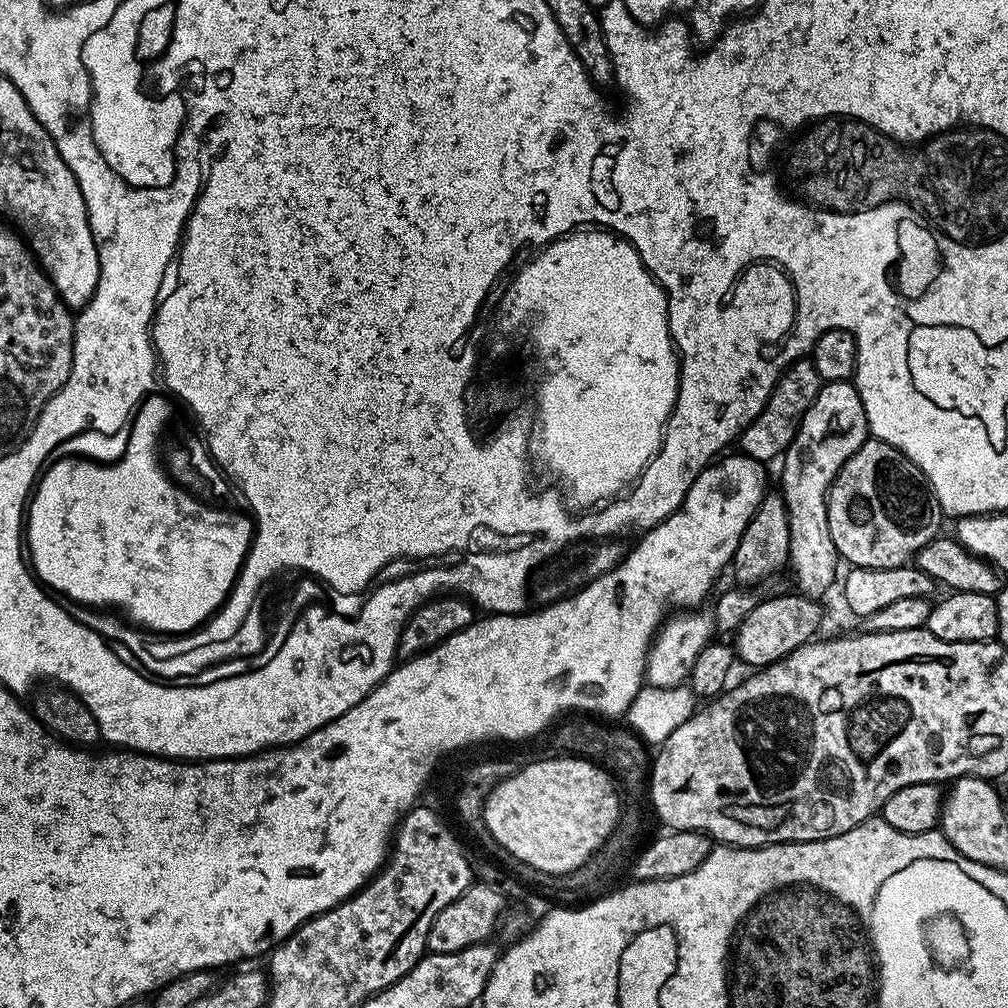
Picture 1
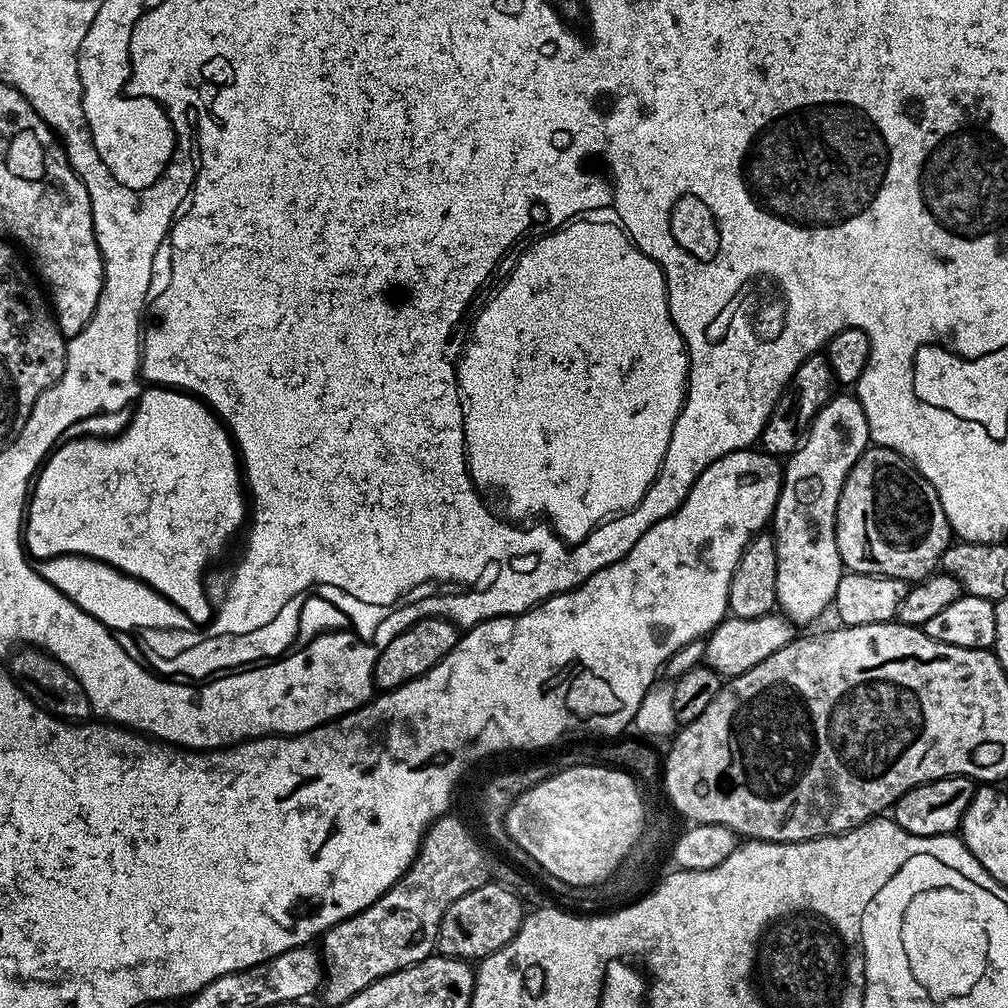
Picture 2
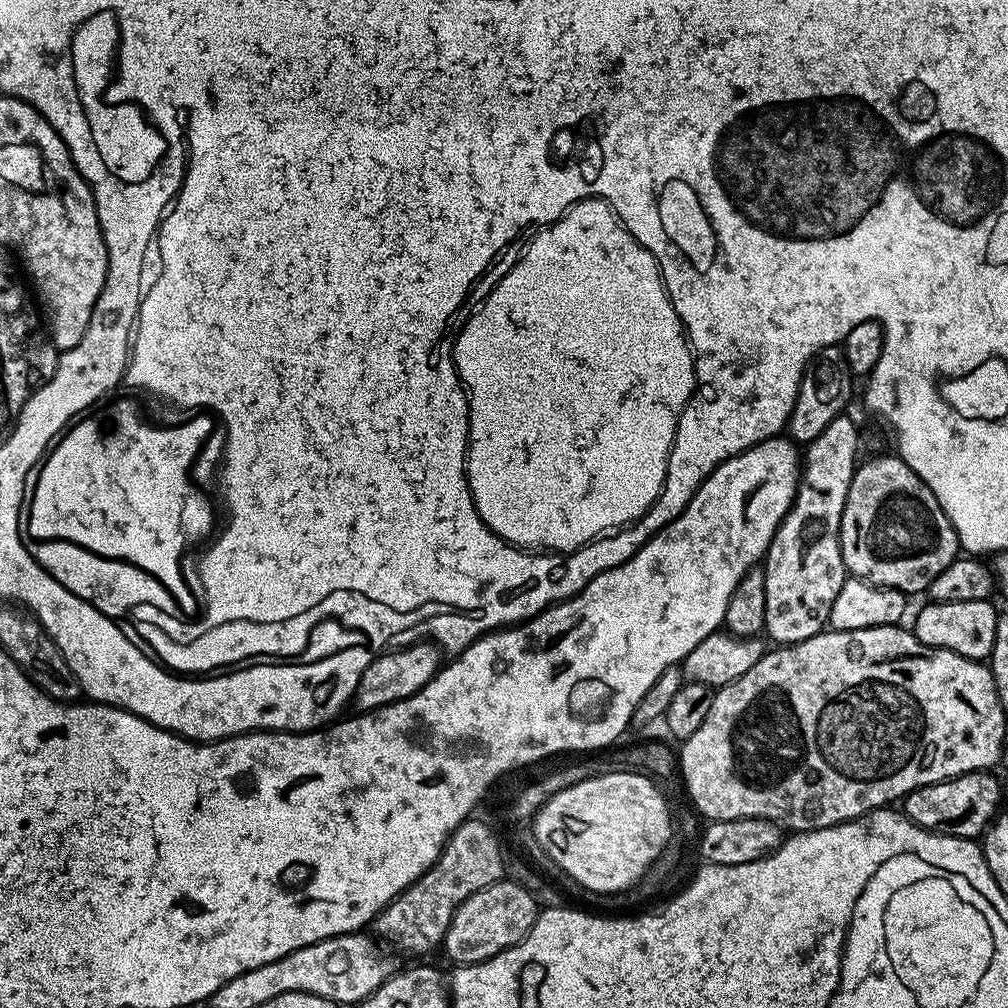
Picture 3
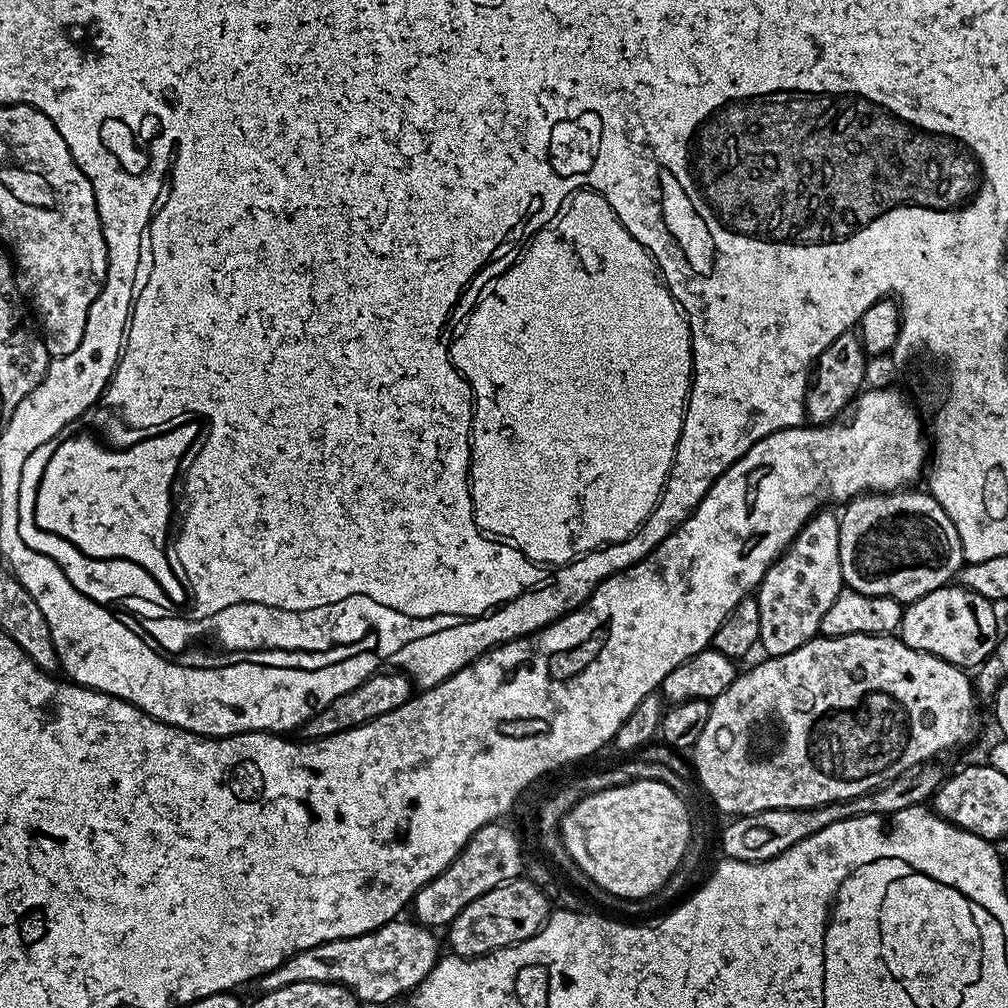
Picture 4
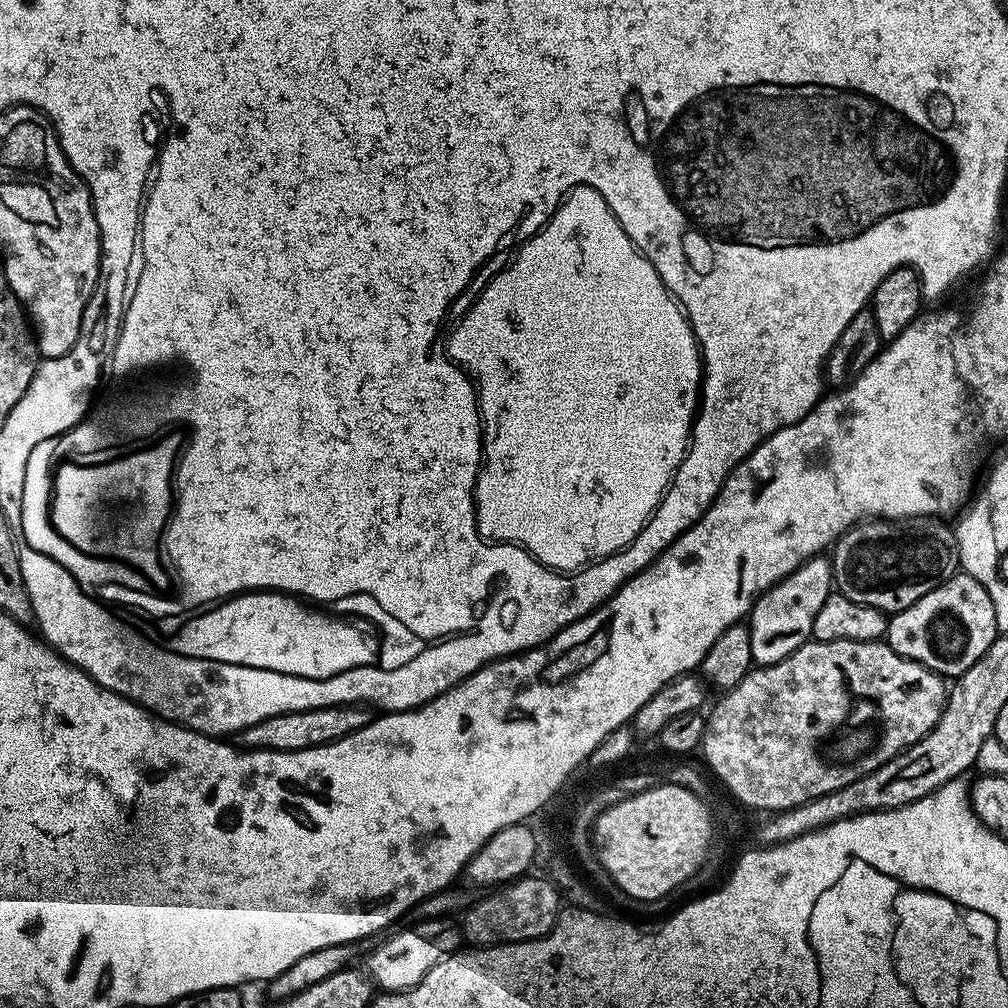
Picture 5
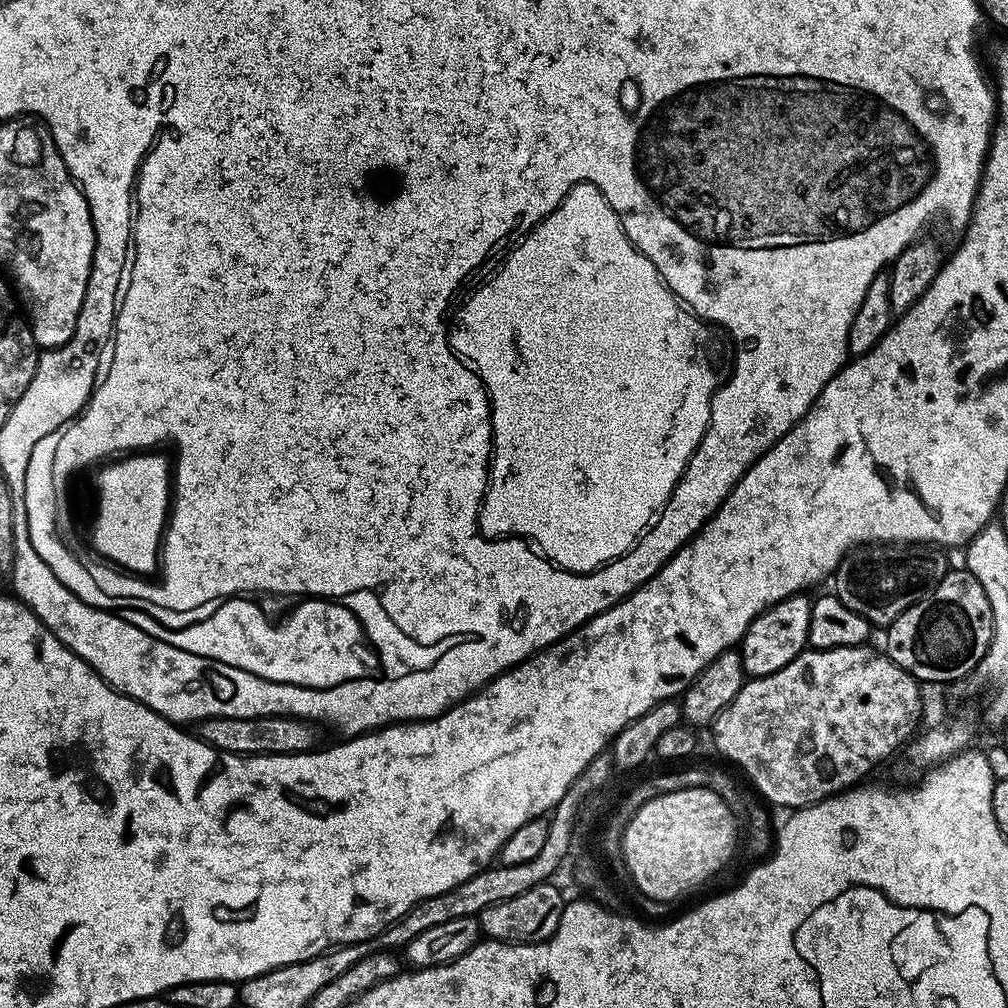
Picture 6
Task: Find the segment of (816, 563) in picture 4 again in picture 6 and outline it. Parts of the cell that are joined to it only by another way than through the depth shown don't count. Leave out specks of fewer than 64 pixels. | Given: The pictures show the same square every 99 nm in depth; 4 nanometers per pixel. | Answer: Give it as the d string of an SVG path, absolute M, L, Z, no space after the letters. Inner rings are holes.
M807 595L791 596L770 606L746 630L738 645L742 666L749 677L769 676L786 666L795 656L805 651L810 630L812 600Z

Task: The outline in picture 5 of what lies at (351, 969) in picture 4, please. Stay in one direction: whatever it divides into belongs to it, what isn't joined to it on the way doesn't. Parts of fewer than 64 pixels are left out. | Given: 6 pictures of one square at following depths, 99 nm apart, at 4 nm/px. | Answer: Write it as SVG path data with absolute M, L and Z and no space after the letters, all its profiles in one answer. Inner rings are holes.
M448 918L420 920L417 928L393 931L393 936L382 941L368 956L366 972L375 987L385 992L404 992L414 987L434 965L457 951L462 944L462 928L450 921Z

